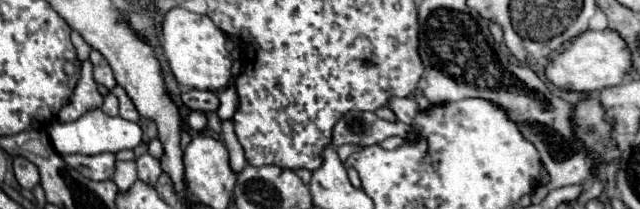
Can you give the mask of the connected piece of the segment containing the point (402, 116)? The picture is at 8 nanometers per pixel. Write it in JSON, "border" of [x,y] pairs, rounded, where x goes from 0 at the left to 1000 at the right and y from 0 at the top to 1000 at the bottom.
{"border":[[[620,464],[620,474],[611,474],[608,483],[608,512],[617,531],[620,569],[630,579],[630,589],[636,589],[636,598],[645,598],[648,550],[655,541],[655,512],[652,512],[652,493],[648,493],[645,464],[630,464],[630,474]]]}

